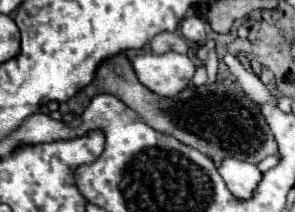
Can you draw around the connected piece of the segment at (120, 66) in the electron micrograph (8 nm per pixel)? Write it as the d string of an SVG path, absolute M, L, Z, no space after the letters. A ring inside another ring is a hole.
M119 53L115 57L109 57L101 61L97 67L95 79L79 91L79 99L69 99L59 105L61 113L73 113L81 115L93 95L99 93L111 93L117 99L121 99L127 107L131 107L135 113L141 115L141 119L155 131L173 135L177 141L199 149L205 153L209 159L215 163L221 161L221 157L235 157L241 161L249 163L259 163L261 159L277 153L277 143L273 139L273 133L265 121L265 117L259 111L259 105L253 103L239 87L237 81L233 79L223 79L215 81L213 85L203 85L203 89L189 89L189 97L181 99L169 99L169 97L159 97L145 89L129 63L129 59Z

